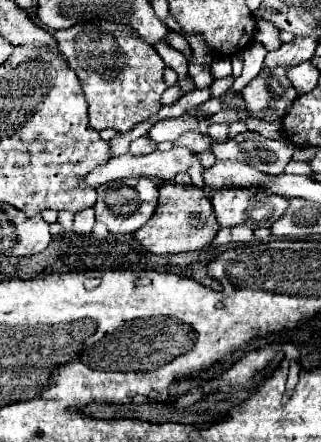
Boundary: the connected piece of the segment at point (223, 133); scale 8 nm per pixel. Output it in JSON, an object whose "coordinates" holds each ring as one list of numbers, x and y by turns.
{"coordinates":[[228,123,210,125,210,127,208,127,208,135,210,135,214,141,226,141,226,139,228,139]]}

